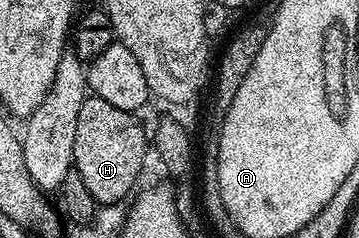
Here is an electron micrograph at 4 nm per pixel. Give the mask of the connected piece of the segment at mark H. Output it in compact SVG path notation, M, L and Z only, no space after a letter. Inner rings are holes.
M89 95L81 103L81 111L77 111L77 135L73 138L71 156L73 169L81 175L89 195L100 206L124 200L123 196L134 187L143 169L147 151L149 155L149 133L137 118L135 113L121 111L121 107L113 107L113 103L105 103L105 99L94 95Z

